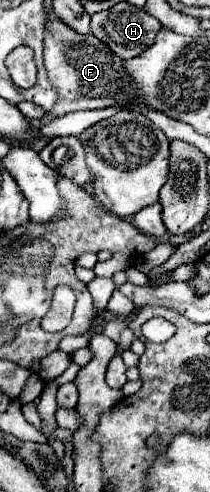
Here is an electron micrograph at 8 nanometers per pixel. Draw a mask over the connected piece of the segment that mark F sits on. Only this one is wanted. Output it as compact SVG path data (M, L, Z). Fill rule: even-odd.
M60 19L46 21L46 39L44 39L44 65L48 71L48 79L58 91L58 103L52 113L46 113L42 119L30 119L32 127L40 127L48 123L50 119L56 119L60 115L66 115L70 111L80 109L106 109L106 107L120 107L120 109L132 109L132 105L142 105L150 109L144 103L142 87L128 75L124 61L114 55L102 41L98 41L94 35L78 35L72 29L68 29Z

